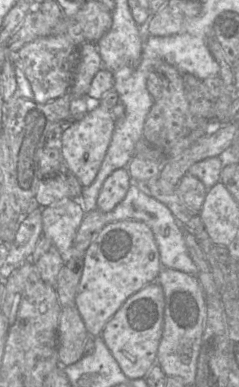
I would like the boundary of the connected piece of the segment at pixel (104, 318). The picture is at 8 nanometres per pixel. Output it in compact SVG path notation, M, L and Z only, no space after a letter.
M136 220L108 223L85 251L83 271L75 294L74 305L83 319L88 334L100 336L108 320L125 301L146 285L157 281L162 268L154 234L145 223Z

